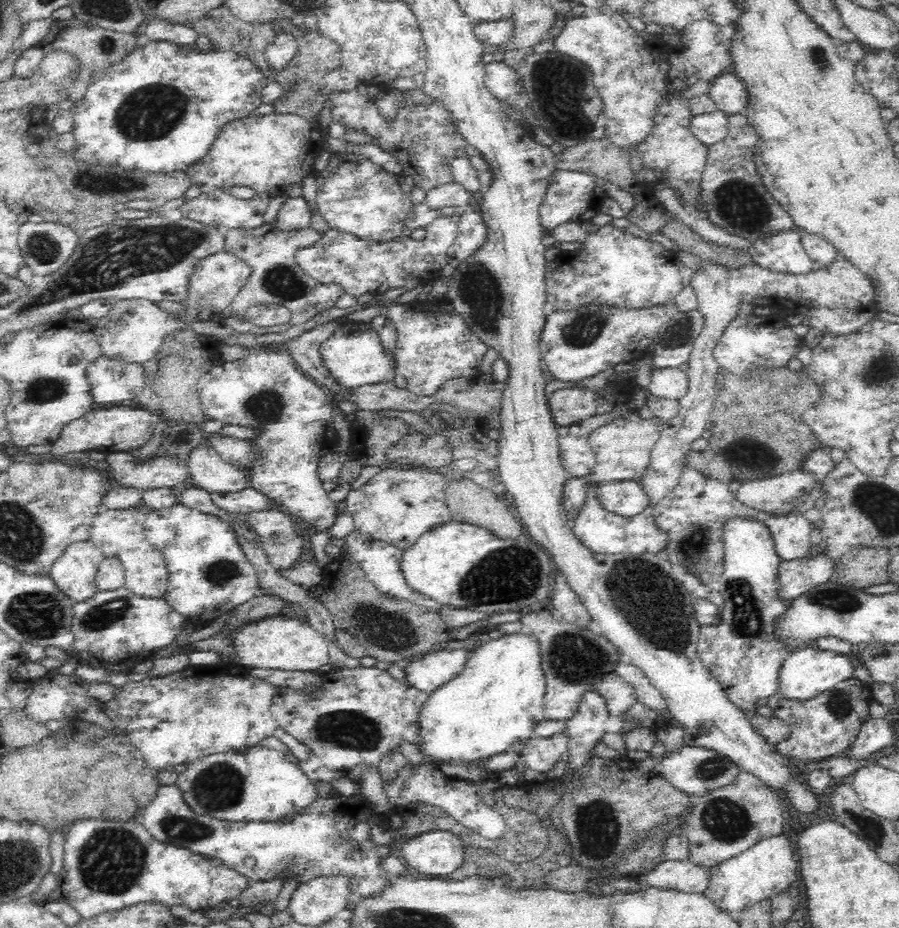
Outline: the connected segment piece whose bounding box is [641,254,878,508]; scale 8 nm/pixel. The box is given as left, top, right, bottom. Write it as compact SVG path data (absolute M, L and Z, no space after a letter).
M842 254L828 266L812 269L806 274L773 271L754 263L753 260L741 267L728 267L722 263L702 260L702 266L692 271L691 284L698 302L697 309L704 317L704 328L695 339L689 359L688 393L679 401L678 416L666 422L661 430L660 438L651 450L649 468L641 478L643 487L651 498L649 508L677 485L683 467L687 465L692 442L700 438L706 430L717 394L719 365L713 353L722 336L725 336L728 326L743 314L740 311L740 304L768 306L768 299L786 304L792 302L799 307L799 311L805 317L811 319L811 327L831 336L847 336L857 332L866 322L874 318L873 314L878 310L874 302L872 281Z

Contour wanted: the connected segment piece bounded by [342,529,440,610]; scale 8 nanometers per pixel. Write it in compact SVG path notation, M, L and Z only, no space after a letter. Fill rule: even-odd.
M356 529L344 537L343 540L344 551L342 555L360 563L362 570L366 573L367 579L373 582L380 592L393 596L393 598L408 600L425 610L435 610L440 607L439 604L433 603L428 595L412 589L410 583L406 582L406 577L404 577L404 571L402 571L401 567L404 549L386 541L376 540L369 534L358 532Z

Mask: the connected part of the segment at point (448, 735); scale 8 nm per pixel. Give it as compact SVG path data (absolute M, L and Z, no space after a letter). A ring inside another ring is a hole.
M521 630L486 641L471 652L464 670L456 678L433 690L423 702L417 718L418 750L428 756L434 766L453 763L467 765L524 743L532 737L536 724L544 719L544 686L539 641L529 631Z

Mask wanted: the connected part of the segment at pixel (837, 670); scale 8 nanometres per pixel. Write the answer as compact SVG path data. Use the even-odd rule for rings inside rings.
M814 645L804 646L796 652L791 652L782 661L779 670L778 688L780 696L789 701L807 701L820 692L836 686L847 678L854 677L857 666L852 657L840 653L828 652Z

